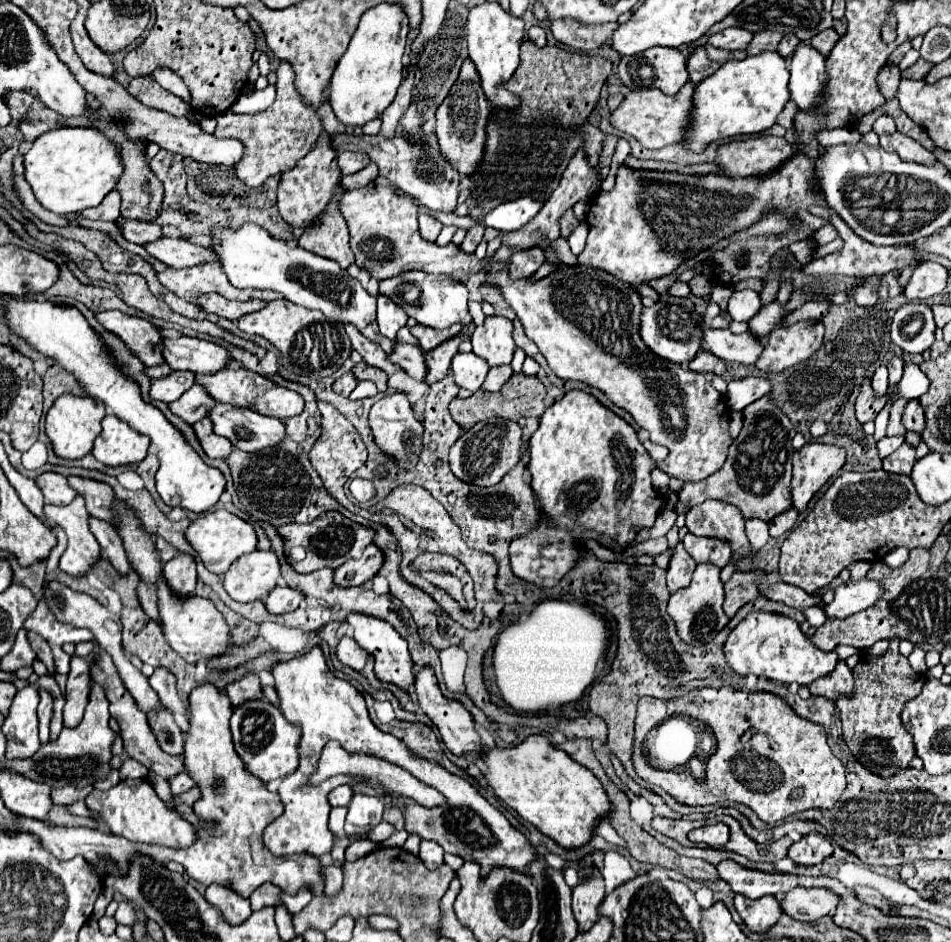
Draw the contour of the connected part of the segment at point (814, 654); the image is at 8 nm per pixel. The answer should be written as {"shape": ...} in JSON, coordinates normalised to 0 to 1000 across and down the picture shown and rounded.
{"shape":[[[790,649],[764,676],[762,680],[762,697],[764,697],[764,706],[775,714],[775,717],[804,717],[809,721],[817,721],[821,725],[834,725],[838,723],[840,727],[851,727],[855,721],[859,721],[861,717],[870,717],[876,712],[878,704],[882,702],[878,691],[863,691],[861,687],[857,687],[853,683],[853,678],[840,668],[840,661],[828,653],[821,651],[807,651],[807,649]]]}

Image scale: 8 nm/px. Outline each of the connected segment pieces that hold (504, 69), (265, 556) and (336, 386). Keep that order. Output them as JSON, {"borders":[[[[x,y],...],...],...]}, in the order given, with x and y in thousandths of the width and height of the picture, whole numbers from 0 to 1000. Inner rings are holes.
{"borders":[[[[510,1],[506,5],[499,5],[493,12],[491,18],[491,46],[493,46],[493,61],[499,67],[504,80],[506,80],[506,88],[508,88],[508,97],[516,109],[516,114],[521,116],[542,116],[542,111],[546,111],[546,107],[542,105],[542,101],[537,101],[533,94],[529,94],[529,86],[533,86],[539,75],[546,69],[546,48],[550,44],[550,22],[546,18],[535,16],[523,1]]],[[[266,585],[260,587],[241,602],[234,610],[237,627],[253,640],[268,636],[279,638],[285,625],[295,613],[295,600],[287,585]]],[[[361,396],[352,407],[350,407],[350,415],[361,419],[361,421],[367,421],[367,417],[373,413],[375,409],[375,402],[371,400],[371,396]]]]}

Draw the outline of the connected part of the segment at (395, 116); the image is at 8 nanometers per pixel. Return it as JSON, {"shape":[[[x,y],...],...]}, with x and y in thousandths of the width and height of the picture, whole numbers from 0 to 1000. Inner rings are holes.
{"shape":[[[441,64],[436,67],[436,69],[431,71],[428,82],[422,87],[422,90],[419,93],[415,105],[402,120],[402,134],[400,142],[405,142],[408,145],[415,142],[421,125],[433,108],[435,81],[440,67]]]}

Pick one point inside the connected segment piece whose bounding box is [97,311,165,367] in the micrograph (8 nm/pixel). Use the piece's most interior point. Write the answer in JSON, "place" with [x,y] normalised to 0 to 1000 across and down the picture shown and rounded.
{"place":[149,357]}

